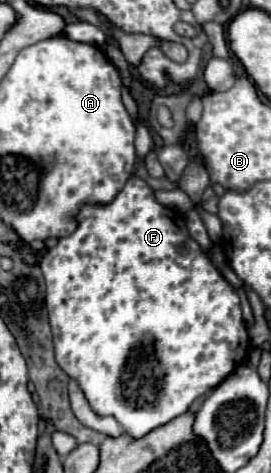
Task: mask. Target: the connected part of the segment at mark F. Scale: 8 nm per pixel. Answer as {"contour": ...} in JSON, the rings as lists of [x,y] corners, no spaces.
{"contour":[[[130,177],[124,185],[124,189],[116,195],[116,199],[108,205],[84,205],[78,213],[78,229],[60,239],[58,245],[42,255],[40,269],[46,279],[46,307],[48,307],[48,319],[54,335],[54,349],[56,349],[56,361],[58,365],[78,381],[82,387],[90,407],[94,409],[96,415],[106,417],[112,415],[124,429],[134,439],[140,439],[148,435],[152,429],[166,425],[174,417],[182,415],[184,411],[190,409],[190,405],[204,395],[208,389],[220,385],[246,357],[246,351],[250,347],[248,343],[248,333],[244,327],[242,319],[242,309],[240,309],[240,297],[234,291],[234,287],[220,275],[220,271],[212,265],[212,261],[206,257],[202,247],[190,237],[186,229],[184,215],[178,211],[164,207],[156,201],[154,191],[140,179],[140,177]]]}

